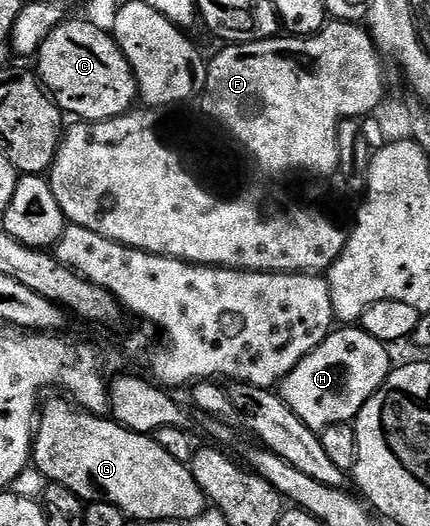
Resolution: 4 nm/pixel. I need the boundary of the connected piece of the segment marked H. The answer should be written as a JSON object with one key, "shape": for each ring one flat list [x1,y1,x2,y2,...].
{"shape":[[340,326,290,371,281,384,283,399,316,433,329,425,351,423,361,413,365,401,381,389,391,374,393,362,387,351,390,351,388,344,377,341,377,337,369,337,362,326]]}

